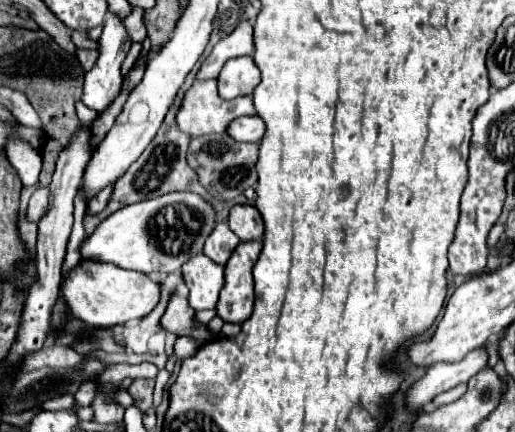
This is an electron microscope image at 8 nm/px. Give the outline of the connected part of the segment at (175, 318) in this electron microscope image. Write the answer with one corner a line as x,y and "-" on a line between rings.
173,293
159,323
161,323
161,329
171,331
177,337
181,337
181,335
193,335
199,345
215,339
207,331
207,327
203,327
203,325
197,327
193,323
193,315
195,315
195,311
189,307
189,301
185,297
181,297
179,293

